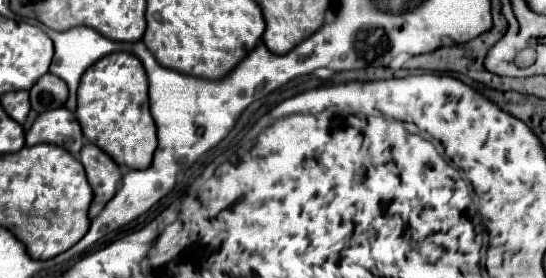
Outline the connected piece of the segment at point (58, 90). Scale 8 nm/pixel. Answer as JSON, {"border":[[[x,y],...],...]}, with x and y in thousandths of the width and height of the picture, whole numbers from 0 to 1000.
{"border":[[[81,266],[55,317],[55,374],[59,374],[59,396],[66,403],[84,403],[84,396],[117,381],[121,353],[125,353],[121,302],[99,266]]]}

